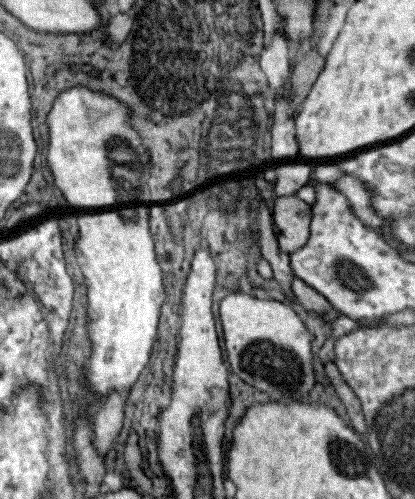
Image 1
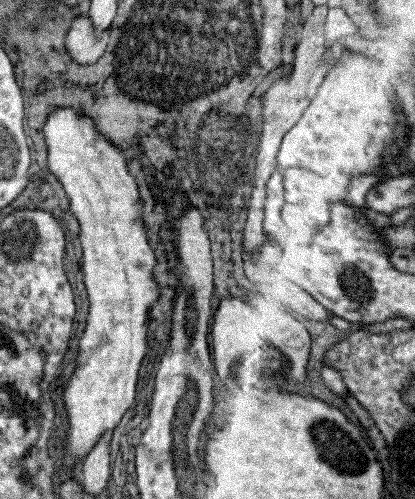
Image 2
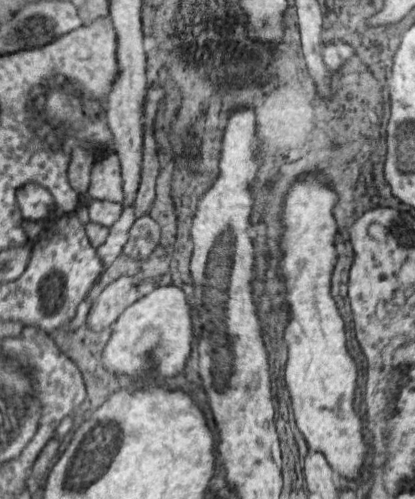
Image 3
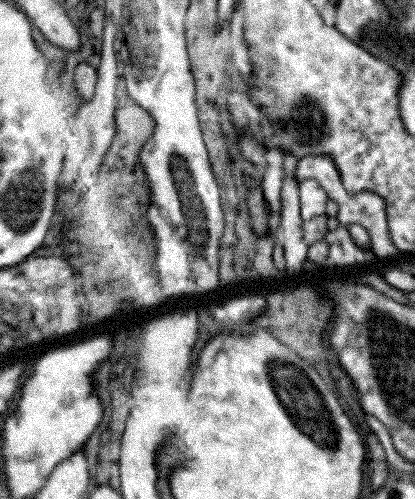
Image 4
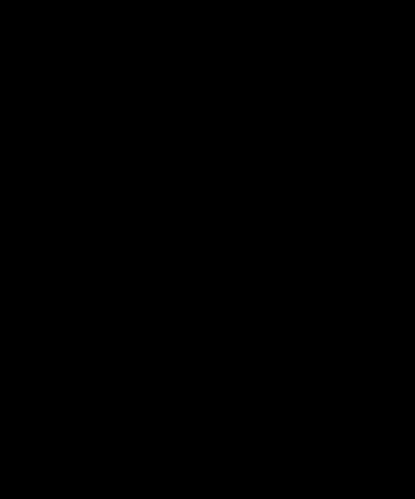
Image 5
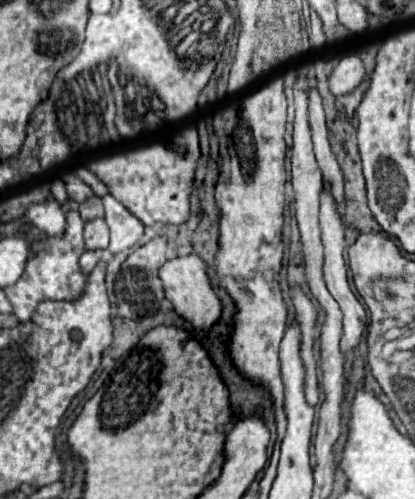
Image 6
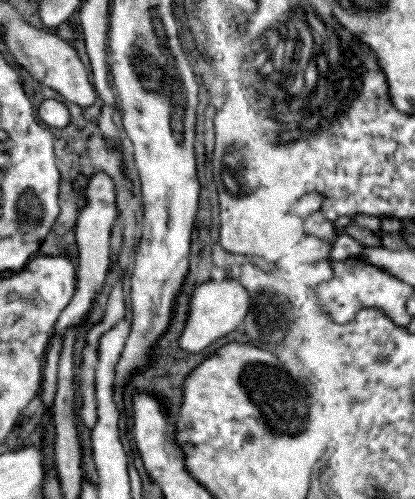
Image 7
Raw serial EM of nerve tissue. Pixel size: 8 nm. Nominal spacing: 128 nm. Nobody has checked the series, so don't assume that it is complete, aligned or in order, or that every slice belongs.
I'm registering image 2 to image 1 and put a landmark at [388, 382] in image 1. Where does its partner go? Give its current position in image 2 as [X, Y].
[397, 390]

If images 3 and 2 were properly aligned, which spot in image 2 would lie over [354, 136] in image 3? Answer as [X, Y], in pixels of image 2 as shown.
[60, 147]

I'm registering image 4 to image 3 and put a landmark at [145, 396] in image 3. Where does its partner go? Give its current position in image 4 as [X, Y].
[256, 362]

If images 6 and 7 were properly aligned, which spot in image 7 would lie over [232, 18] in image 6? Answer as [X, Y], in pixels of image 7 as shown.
[186, 8]

